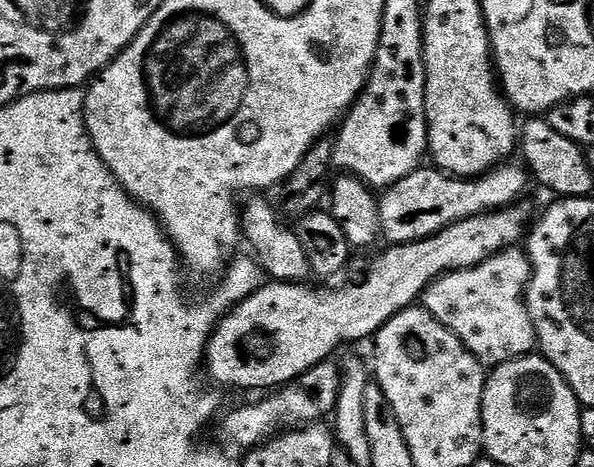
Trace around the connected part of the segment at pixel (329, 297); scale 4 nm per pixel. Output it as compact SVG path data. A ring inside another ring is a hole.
M517 202L511 207L498 209L496 212L482 213L481 216L466 218L450 225L448 228L427 237L424 240L414 241L412 244L398 244L389 247L389 252L378 257L372 264L372 269L368 272L368 277L361 284L348 284L345 288L311 288L311 283L301 282L299 284L285 284L283 282L268 282L253 294L248 296L240 304L235 305L216 325L216 331L208 338L208 351L206 353L206 372L212 375L212 380L216 384L221 384L224 388L268 388L264 390L279 390L286 384L291 384L300 379L303 372L310 371L314 366L318 366L323 360L335 357L336 348L343 344L352 344L355 340L364 340L375 337L382 325L387 324L397 316L402 309L411 308L423 297L424 291L432 285L433 280L447 276L450 272L461 272L464 268L473 268L482 262L486 262L491 256L496 256L500 252L506 252L510 248L515 248L525 239L528 224L528 208L524 202Z

